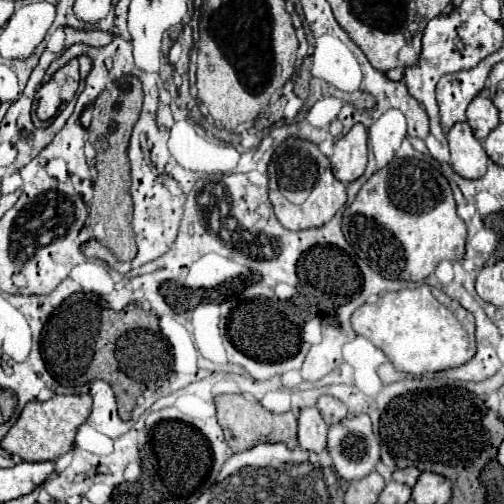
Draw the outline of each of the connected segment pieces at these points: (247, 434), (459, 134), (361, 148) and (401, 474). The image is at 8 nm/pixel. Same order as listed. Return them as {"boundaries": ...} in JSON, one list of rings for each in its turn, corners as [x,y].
{"boundaries":[[[[222,394],[216,396],[216,408],[218,408],[218,422],[224,430],[226,442],[234,452],[244,452],[248,448],[254,448],[262,442],[282,442],[290,450],[298,446],[296,442],[296,430],[298,420],[292,412],[286,414],[272,414],[266,408],[262,408],[258,402],[250,402],[240,394]]],[[[458,122],[448,130],[450,166],[468,180],[478,180],[486,174],[488,154],[482,144],[474,138],[468,122]]],[[[356,124],[348,134],[338,138],[334,144],[334,156],[332,156],[334,176],[344,184],[358,180],[366,170],[366,160],[368,160],[366,156],[368,156],[366,128],[362,124]]],[[[412,466],[410,468],[404,468],[404,470],[394,470],[392,472],[392,480],[402,482],[402,484],[408,484],[408,486],[414,486],[418,476],[420,476],[420,470],[416,470]]]]}

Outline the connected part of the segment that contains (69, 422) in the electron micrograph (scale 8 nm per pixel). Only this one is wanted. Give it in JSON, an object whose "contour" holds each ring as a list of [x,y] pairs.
{"contour":[[[70,394],[70,396],[52,396],[46,402],[28,402],[16,420],[16,424],[4,436],[2,448],[12,454],[20,456],[26,462],[42,462],[42,460],[56,460],[72,450],[74,436],[88,420],[92,412],[92,396],[90,394]]]}

